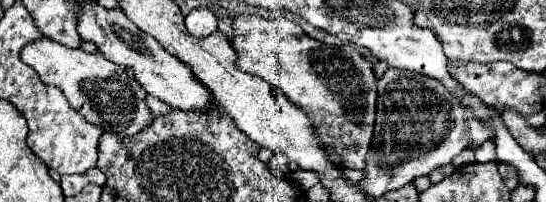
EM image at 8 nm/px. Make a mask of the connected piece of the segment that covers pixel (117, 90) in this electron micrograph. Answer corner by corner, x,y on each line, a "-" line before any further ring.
42,37
28,43
20,51
20,59
30,65
46,85
58,87
80,115
104,131
134,135
152,119
152,113
144,103
146,91
132,77
128,77
128,71
124,67
104,59
98,53
84,53
82,49
70,49

